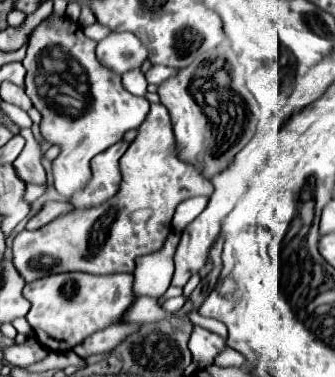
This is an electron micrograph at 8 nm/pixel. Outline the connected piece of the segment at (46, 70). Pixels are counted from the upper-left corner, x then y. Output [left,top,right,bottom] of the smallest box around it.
[23,17,150,199]

